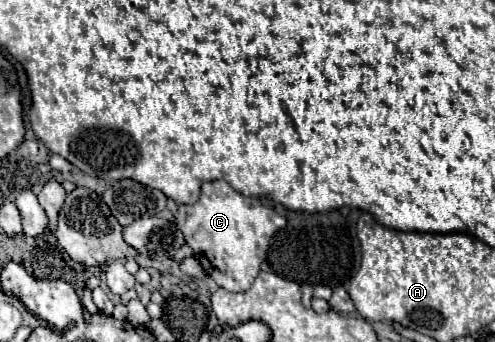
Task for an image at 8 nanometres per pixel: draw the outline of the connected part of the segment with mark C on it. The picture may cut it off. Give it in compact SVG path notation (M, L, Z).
M225 180L205 182L195 204L181 204L177 208L175 222L207 274L229 292L249 290L259 274L259 266L267 258L273 234L285 226L285 218L273 208L263 206L257 198L243 196Z

